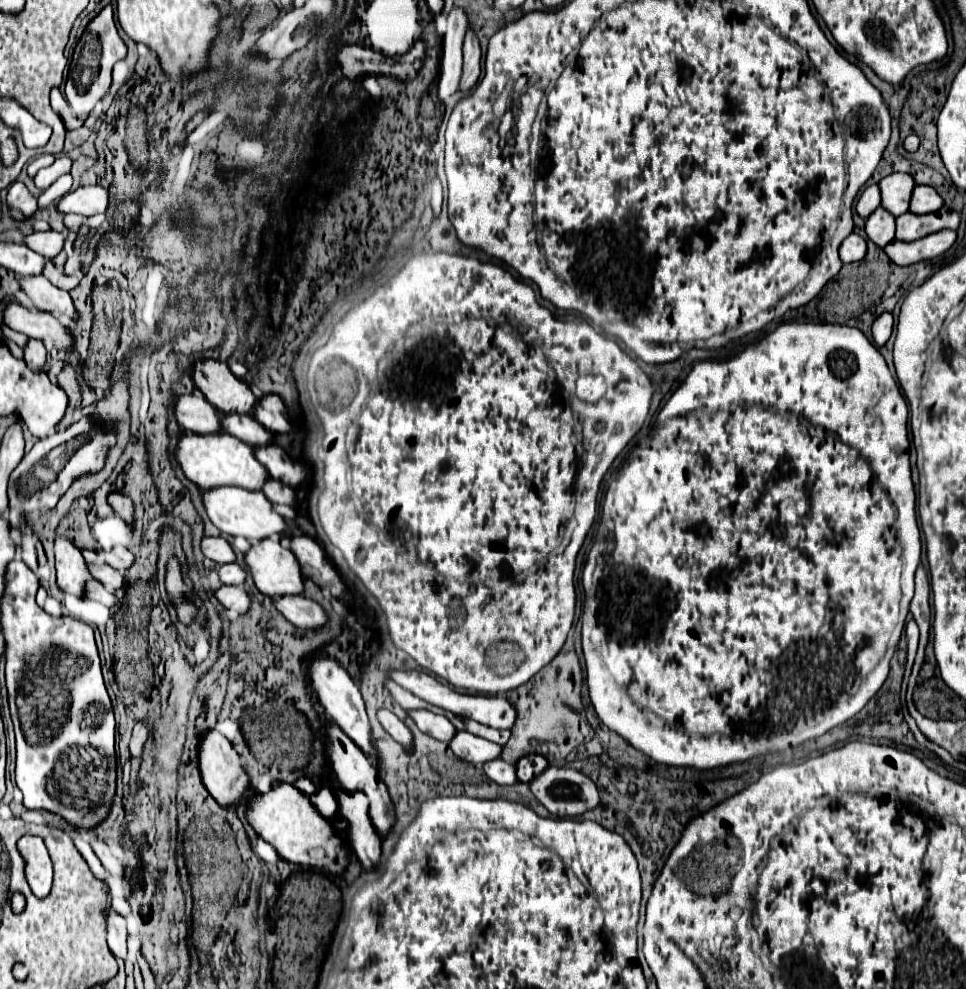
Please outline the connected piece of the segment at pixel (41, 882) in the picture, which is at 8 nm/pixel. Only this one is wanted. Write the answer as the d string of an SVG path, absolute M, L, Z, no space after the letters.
M25 835L19 839L19 851L27 863L27 879L37 899L47 897L53 882L53 864L41 837Z

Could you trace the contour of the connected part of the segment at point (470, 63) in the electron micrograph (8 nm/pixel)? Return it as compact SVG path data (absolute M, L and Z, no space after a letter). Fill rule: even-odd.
M469 29L463 43L463 75L459 91L467 93L477 83L479 75L481 75L481 47L477 35L473 33L473 29Z

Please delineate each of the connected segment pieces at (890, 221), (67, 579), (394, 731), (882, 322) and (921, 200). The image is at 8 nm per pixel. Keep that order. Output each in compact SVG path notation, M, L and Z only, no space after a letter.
M883 207L875 209L865 221L865 233L877 247L885 247L895 237L895 217Z
M55 535L53 543L55 543L55 567L59 589L81 597L85 583L91 579L91 575L79 549L73 543L69 543L69 539L63 535Z
M379 709L379 711L377 711L377 719L379 719L381 727L383 727L395 741L399 741L399 743L405 745L405 747L409 747L409 743L413 743L413 741L411 741L411 731L401 723L401 719L397 719L397 715L393 715L389 709Z
M883 313L875 319L871 331L873 331L873 341L877 347L883 347L887 343L887 339L891 337L891 329L893 329L893 315L891 313Z
M915 185L909 201L909 211L915 215L925 215L925 213L935 213L941 209L943 199L937 195L937 191L929 185Z

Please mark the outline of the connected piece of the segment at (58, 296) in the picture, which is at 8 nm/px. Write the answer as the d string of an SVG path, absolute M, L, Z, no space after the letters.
M43 275L21 277L19 279L19 287L25 293L25 297L31 299L31 303L39 310L46 312L57 310L71 321L79 319L69 293L53 285Z

